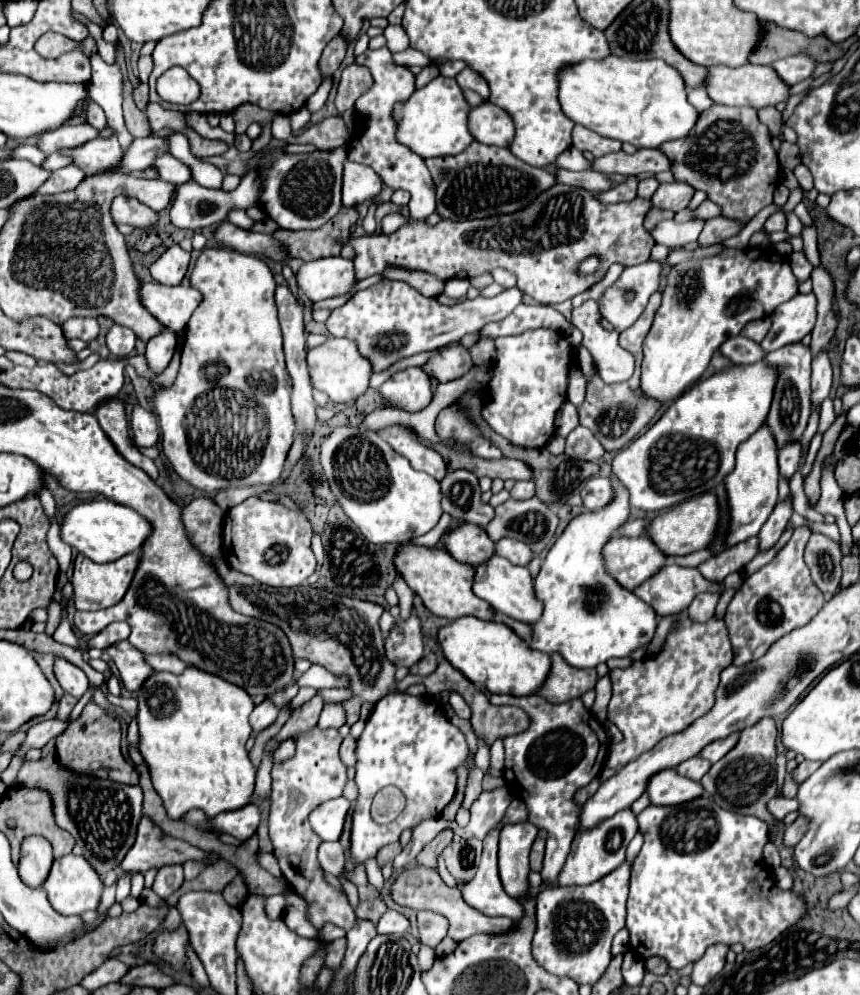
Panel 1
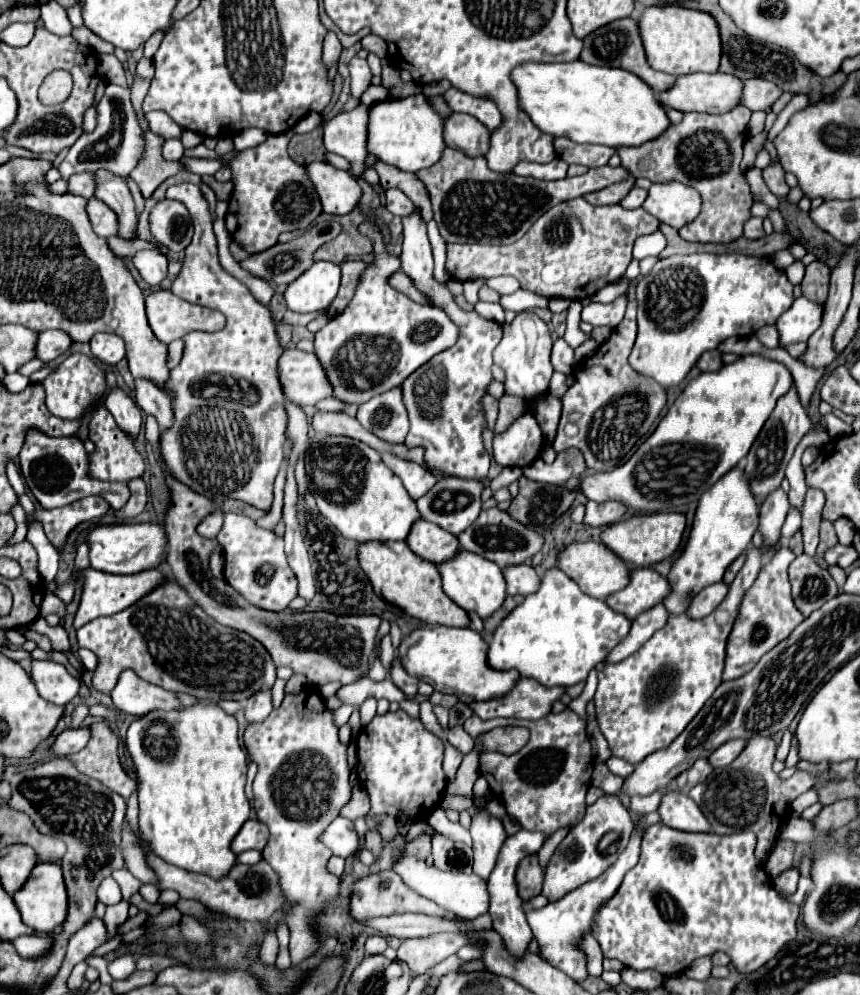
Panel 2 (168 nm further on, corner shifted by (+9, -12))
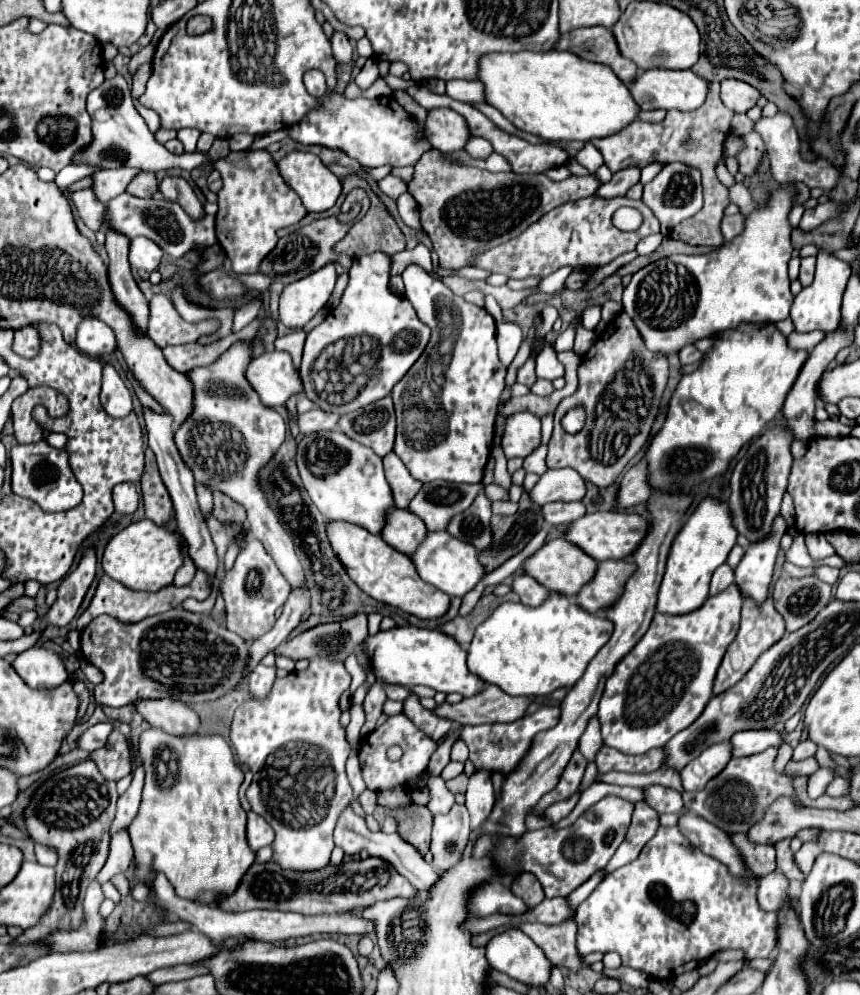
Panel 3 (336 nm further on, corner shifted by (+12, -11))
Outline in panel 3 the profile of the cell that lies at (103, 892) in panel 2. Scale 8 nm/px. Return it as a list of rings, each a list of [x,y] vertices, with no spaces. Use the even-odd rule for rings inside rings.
[[[93,881],[85,895],[85,923],[73,931],[53,931],[47,941],[53,943],[53,951],[95,951],[101,945],[101,933],[103,933],[103,919],[99,915],[99,905],[105,899],[101,885]]]

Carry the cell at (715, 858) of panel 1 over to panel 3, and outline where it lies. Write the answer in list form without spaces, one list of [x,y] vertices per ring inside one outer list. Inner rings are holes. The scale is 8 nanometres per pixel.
[[[659,827],[633,863],[605,877],[577,907],[577,949],[581,955],[615,951],[621,955],[625,967],[645,971],[655,979],[673,979],[679,973],[693,971],[701,961],[723,949],[741,949],[745,959],[769,959],[777,947],[777,913],[767,913],[757,907],[759,877],[751,869],[749,879],[753,879],[753,883],[741,887],[721,861],[697,851],[677,827]]]

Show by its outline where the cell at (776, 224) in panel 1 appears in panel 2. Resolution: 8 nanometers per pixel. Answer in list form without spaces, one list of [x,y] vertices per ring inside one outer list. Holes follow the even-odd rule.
[[[750,218],[744,222],[744,238],[748,240],[756,240],[764,236],[764,230],[762,230],[762,218]]]

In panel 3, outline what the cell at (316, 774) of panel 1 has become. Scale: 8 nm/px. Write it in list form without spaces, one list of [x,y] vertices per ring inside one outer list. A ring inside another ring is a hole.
[[[315,657],[311,663],[309,663],[309,669],[307,671],[293,671],[289,673],[287,677],[283,679],[277,679],[275,685],[273,685],[273,691],[269,693],[269,697],[263,701],[263,703],[257,703],[257,701],[247,701],[243,703],[237,711],[235,711],[235,717],[233,717],[233,723],[231,723],[231,745],[235,749],[235,755],[237,755],[237,761],[239,763],[245,763],[251,773],[253,773],[253,783],[249,785],[247,789],[247,801],[251,803],[251,809],[255,813],[259,813],[263,819],[267,819],[267,823],[273,827],[275,831],[275,841],[273,841],[273,857],[271,857],[271,863],[277,863],[281,869],[291,869],[291,871],[321,871],[321,867],[327,867],[329,865],[329,855],[333,851],[333,829],[335,829],[335,823],[341,815],[341,811],[345,811],[345,807],[349,807],[351,803],[351,797],[353,797],[353,791],[351,791],[351,785],[347,781],[347,775],[345,775],[345,761],[347,761],[347,755],[349,755],[349,745],[345,741],[345,729],[341,727],[339,723],[339,717],[341,717],[341,709],[339,709],[339,697],[345,689],[349,689],[351,685],[351,675],[347,673],[345,665],[343,663],[333,663],[333,661],[327,661],[327,659],[319,659]]]

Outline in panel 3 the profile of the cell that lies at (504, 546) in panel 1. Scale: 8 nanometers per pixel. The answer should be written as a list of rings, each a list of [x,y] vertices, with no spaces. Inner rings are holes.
[[[525,573],[515,575],[511,589],[521,597],[521,603],[531,605],[531,607],[541,605],[541,601],[545,601],[549,595],[549,589],[541,587],[531,575],[525,575]]]

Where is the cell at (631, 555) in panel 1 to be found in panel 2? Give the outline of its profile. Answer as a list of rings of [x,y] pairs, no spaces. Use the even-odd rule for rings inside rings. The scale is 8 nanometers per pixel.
[[[574,542],[568,544],[556,558],[556,566],[572,580],[576,580],[576,584],[580,586],[580,590],[588,596],[600,598],[604,600],[606,596],[610,596],[612,592],[618,592],[620,588],[624,588],[628,584],[628,576],[630,570],[628,566],[612,552],[608,552],[608,548],[604,548],[600,542]]]

